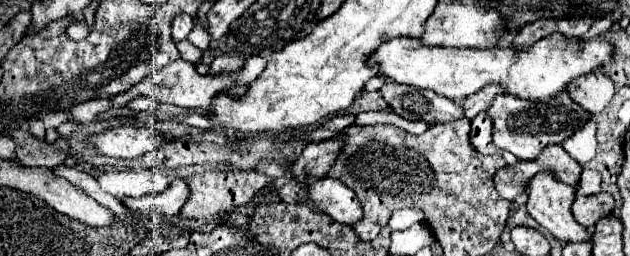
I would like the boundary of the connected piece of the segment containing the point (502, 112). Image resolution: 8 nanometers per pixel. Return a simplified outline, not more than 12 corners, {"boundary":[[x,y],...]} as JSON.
{"boundary":[[566,93],[496,95],[492,141],[536,159],[588,123]]}

